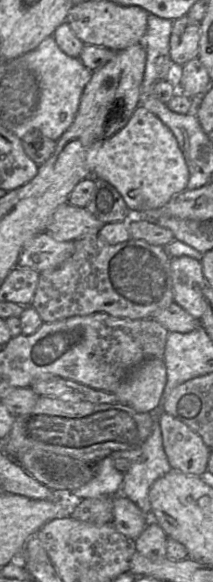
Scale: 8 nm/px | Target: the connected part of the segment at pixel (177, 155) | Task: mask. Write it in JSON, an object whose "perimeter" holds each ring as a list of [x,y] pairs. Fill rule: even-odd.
{"perimeter":[[[140,105],[122,129],[107,140],[92,146],[87,155],[87,164],[90,176],[112,184],[134,215],[166,205],[175,195],[187,189],[190,176],[185,157],[173,132],[155,114]]]}

